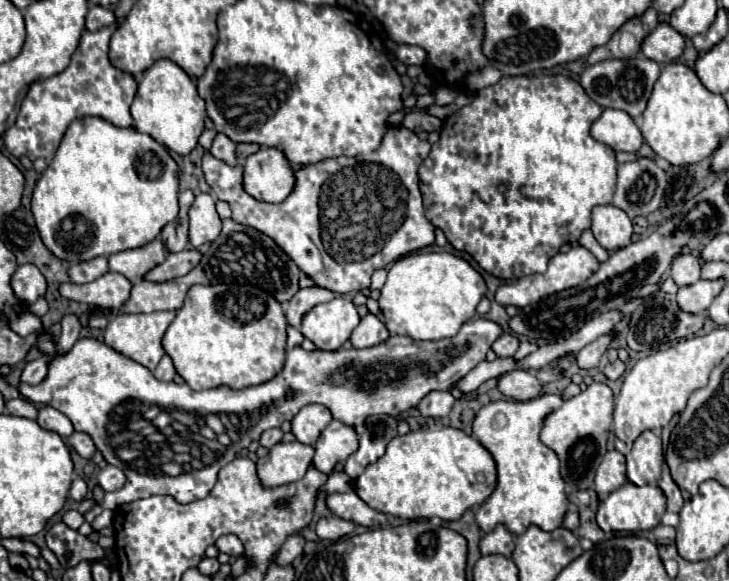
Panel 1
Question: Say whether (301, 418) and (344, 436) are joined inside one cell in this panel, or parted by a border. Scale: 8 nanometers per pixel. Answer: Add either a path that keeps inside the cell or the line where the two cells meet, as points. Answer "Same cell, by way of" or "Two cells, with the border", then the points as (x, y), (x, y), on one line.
Two cells, with the border (314, 446), (317, 442), (317, 439), (319, 439), (319, 435), (327, 428), (327, 425), (329, 425), (329, 423), (333, 420)

